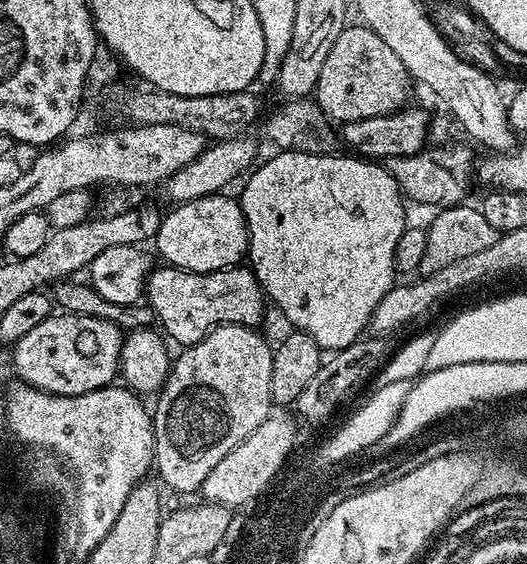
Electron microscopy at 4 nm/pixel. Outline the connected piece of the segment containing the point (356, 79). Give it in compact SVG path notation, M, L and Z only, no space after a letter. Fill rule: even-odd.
M346 26L338 34L326 62L322 62L322 74L318 74L314 99L329 121L340 120L341 125L375 116L389 116L409 103L408 84L410 77L402 58L363 26Z

